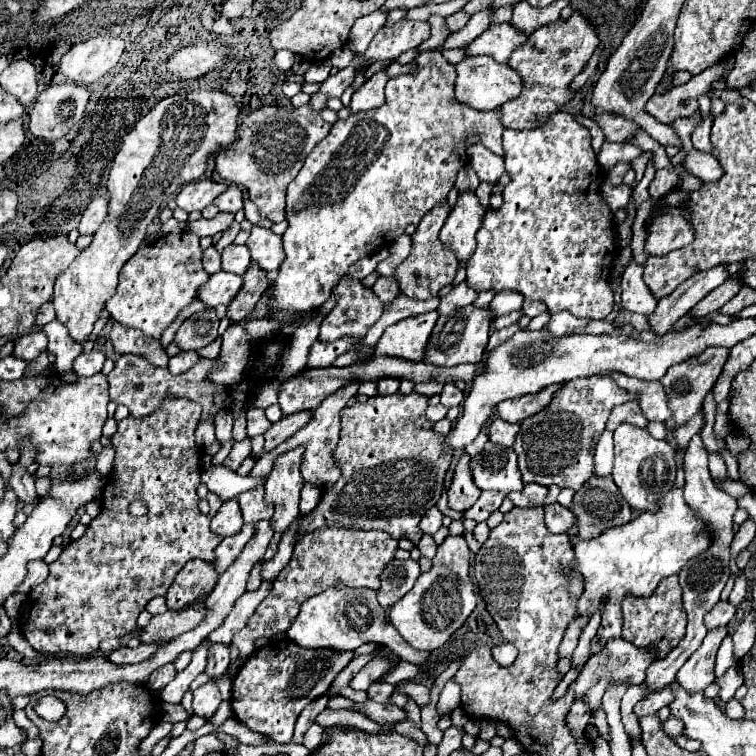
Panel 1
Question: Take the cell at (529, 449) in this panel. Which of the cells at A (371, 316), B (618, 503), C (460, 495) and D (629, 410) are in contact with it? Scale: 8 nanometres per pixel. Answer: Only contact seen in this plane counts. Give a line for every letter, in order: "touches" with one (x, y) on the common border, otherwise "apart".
A: apart
B: touches (584, 482)
C: apart
D: touches (616, 406)

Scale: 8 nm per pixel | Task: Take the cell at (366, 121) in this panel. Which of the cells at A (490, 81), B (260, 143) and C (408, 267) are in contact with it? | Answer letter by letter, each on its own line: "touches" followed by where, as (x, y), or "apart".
A: touches (464, 102)
B: touches (300, 170)
C: touches (430, 210)

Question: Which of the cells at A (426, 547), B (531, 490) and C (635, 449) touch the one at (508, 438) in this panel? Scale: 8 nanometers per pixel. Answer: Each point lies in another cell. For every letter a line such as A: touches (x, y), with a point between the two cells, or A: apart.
A: apart
B: apart
C: apart

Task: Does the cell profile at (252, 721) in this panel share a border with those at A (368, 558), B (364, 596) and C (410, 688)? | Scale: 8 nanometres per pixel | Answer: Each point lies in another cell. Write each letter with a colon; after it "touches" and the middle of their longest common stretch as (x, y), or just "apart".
A: touches (249, 655)
B: touches (316, 648)
C: apart

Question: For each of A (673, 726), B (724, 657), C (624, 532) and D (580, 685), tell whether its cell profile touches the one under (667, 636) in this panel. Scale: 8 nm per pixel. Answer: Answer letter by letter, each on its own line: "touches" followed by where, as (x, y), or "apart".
A: apart
B: apart
C: touches (639, 596)
D: touches (642, 646)

